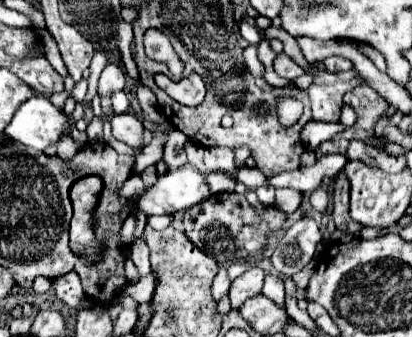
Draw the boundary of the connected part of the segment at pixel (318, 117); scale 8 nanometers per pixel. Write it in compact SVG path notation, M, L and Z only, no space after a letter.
M310 67L310 73L314 81L306 89L310 97L310 109L314 121L338 121L340 119L340 107L342 97L346 91L354 89L356 85L362 85L364 79L352 69L348 73L330 73L320 71L316 67Z

